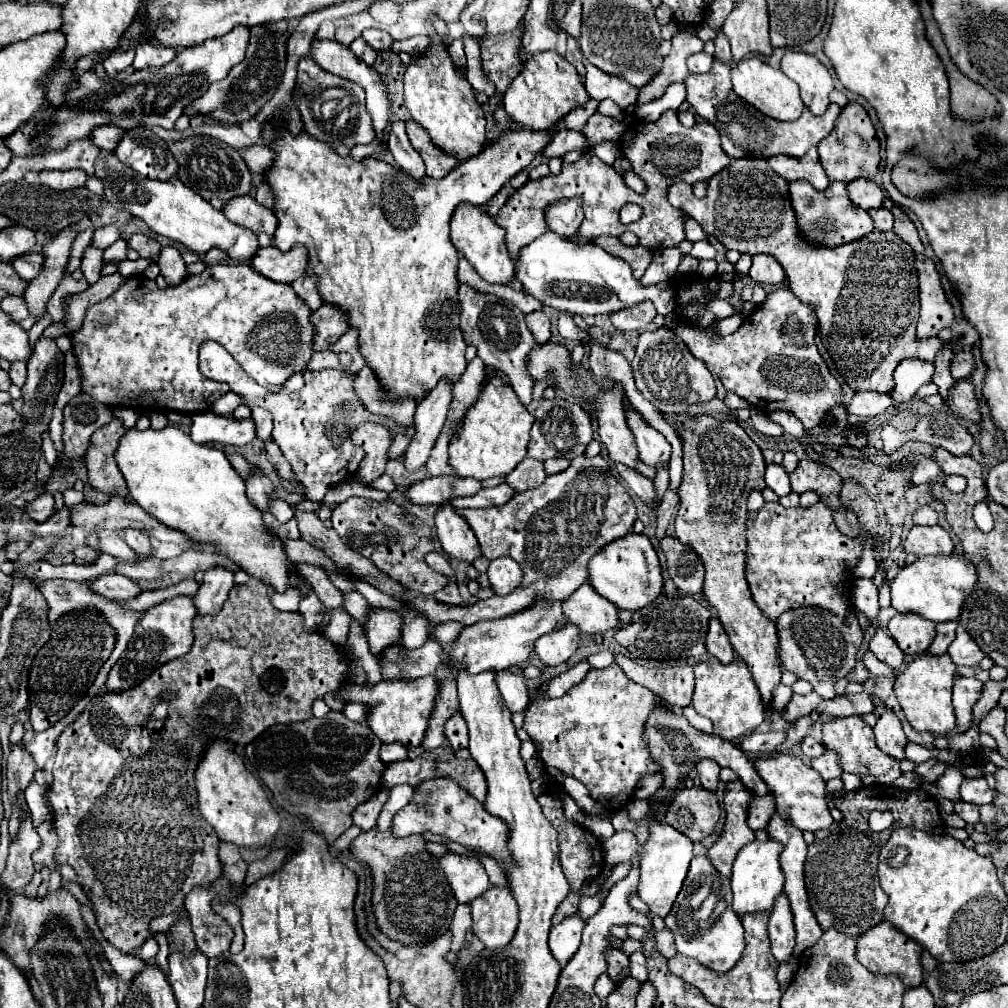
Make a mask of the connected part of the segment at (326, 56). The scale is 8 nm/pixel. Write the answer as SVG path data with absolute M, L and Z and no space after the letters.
M314 37L312 39L312 59L322 67L322 69L326 69L326 71L330 71L330 73L334 73L334 75L340 75L340 77L346 77L346 79L350 79L350 81L354 81L354 83L360 83L362 87L364 87L364 91L366 91L366 109L368 109L368 113L372 115L372 119L374 119L374 127L376 127L376 139L374 139L374 143L370 143L370 145L356 145L356 147L352 147L352 157L354 159L364 159L364 157L368 157L372 151L376 151L378 149L378 141L382 141L382 131L384 131L384 127L388 125L388 99L386 99L386 91L384 91L384 85L382 85L382 81L380 81L380 77L378 77L378 73L374 73L364 61L360 61L348 47L344 47L342 43L338 43L338 41L330 41L330 39L318 39L318 37Z

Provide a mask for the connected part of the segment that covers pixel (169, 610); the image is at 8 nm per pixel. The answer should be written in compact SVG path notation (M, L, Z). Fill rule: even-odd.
M192 597L166 599L150 607L140 619L140 623L136 625L136 631L126 647L124 657L120 659L120 663L112 667L106 681L106 691L126 691L130 687L136 687L136 683L142 683L156 667L188 653L194 641L194 633L192 633L194 617L196 617L196 605Z

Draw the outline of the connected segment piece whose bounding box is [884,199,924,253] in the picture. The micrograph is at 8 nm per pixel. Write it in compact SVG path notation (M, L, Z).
M884 199L884 207L890 209L892 215L894 215L894 229L892 229L892 231L894 231L900 239L904 239L916 253L922 253L922 251L924 251L924 245L922 245L922 241L920 241L920 237L918 237L918 231L916 231L916 227L914 227L914 223L910 221L910 217L908 217L896 203L892 203L890 199Z

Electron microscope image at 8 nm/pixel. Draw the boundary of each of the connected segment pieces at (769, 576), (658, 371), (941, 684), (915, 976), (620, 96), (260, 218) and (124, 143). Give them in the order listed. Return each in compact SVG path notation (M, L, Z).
M844 479L840 489L840 507L856 513L860 533L856 537L836 531L832 509L820 499L812 507L782 507L780 503L764 503L760 511L748 515L748 549L746 579L760 611L776 621L784 611L798 607L818 607L846 621L852 613L852 589L856 583L854 569L868 535L878 531L878 503L868 495L864 485Z
M658 327L638 337L632 371L638 391L670 421L684 415L690 405L710 401L716 395L714 377L708 371L706 363L696 359L688 351L686 343L668 327Z
M920 655L896 677L894 693L904 711L906 721L914 731L948 735L956 727L954 705L952 705L952 685L954 685L956 665L948 655Z
M884 921L860 935L856 943L856 957L868 971L876 975L898 975L906 987L918 987L924 983L920 955L922 947L916 941L908 939L906 935L900 935L900 931L896 931L890 923Z
M584 61L586 67L586 77L584 85L586 91L592 99L602 101L602 99L612 99L620 109L628 109L636 103L636 87L628 87L624 79L612 79L612 75L604 75L598 67L592 67L592 63Z
M236 197L230 199L228 203L224 203L222 213L232 221L238 223L246 229L252 229L254 233L268 233L274 235L276 229L276 217L272 213L272 209L266 209L262 205L258 205L252 197Z
M146 127L128 129L114 149L114 155L138 175L148 179L166 181L178 175L178 165L168 151L168 145Z

